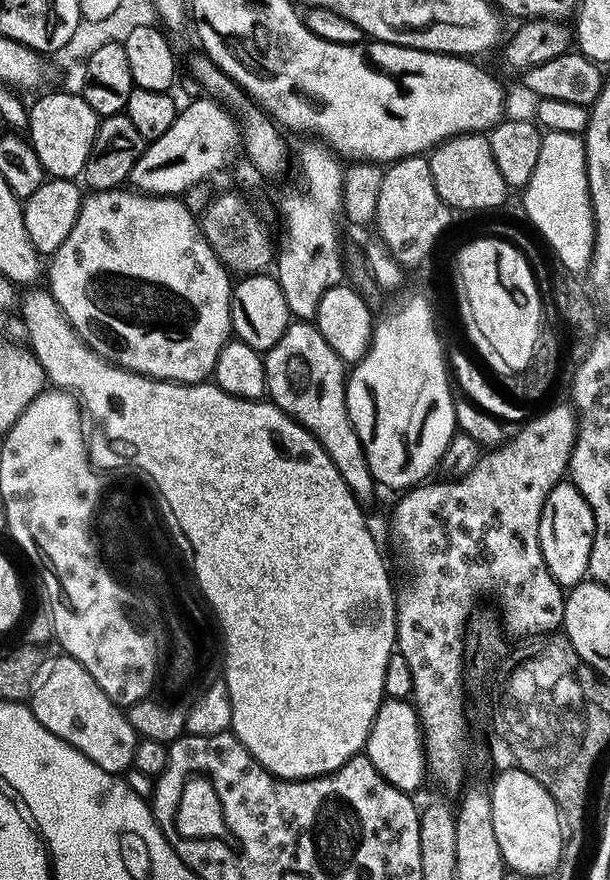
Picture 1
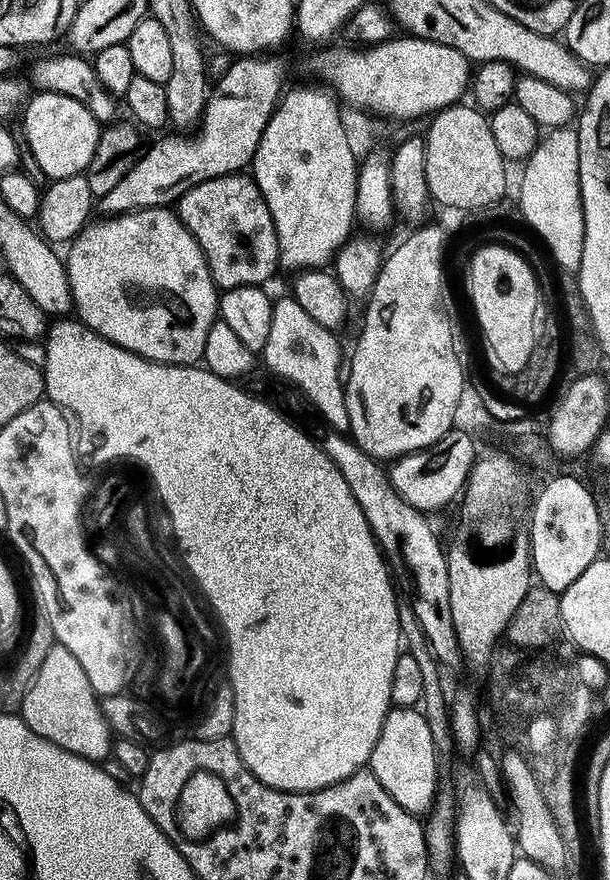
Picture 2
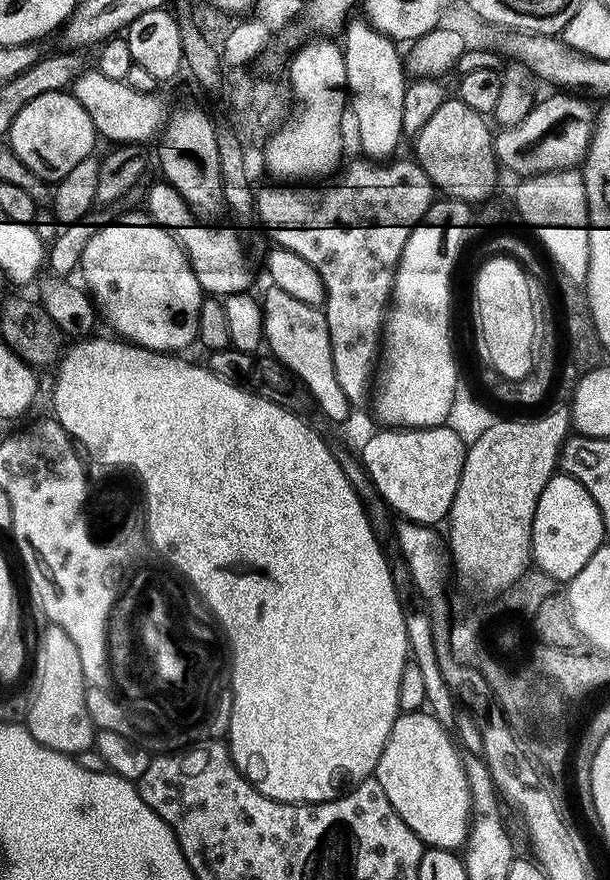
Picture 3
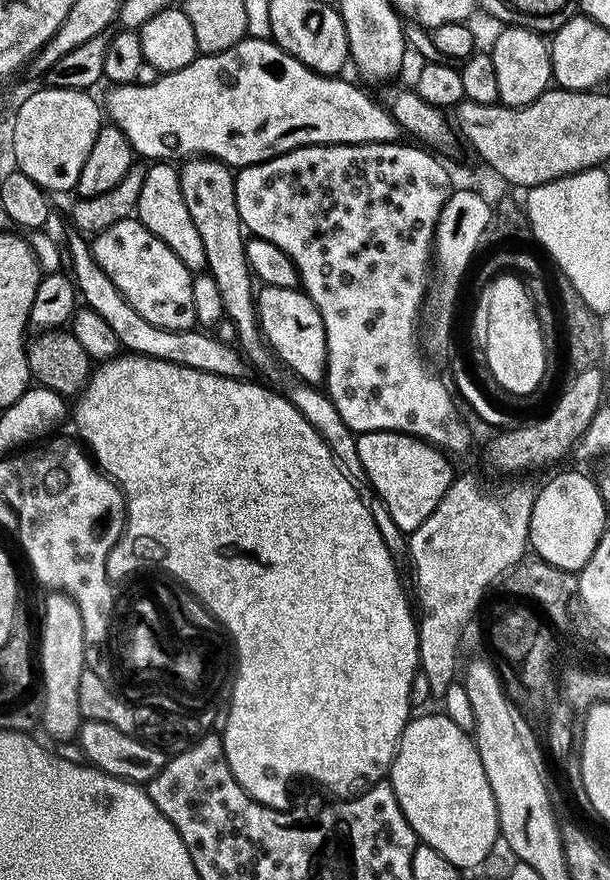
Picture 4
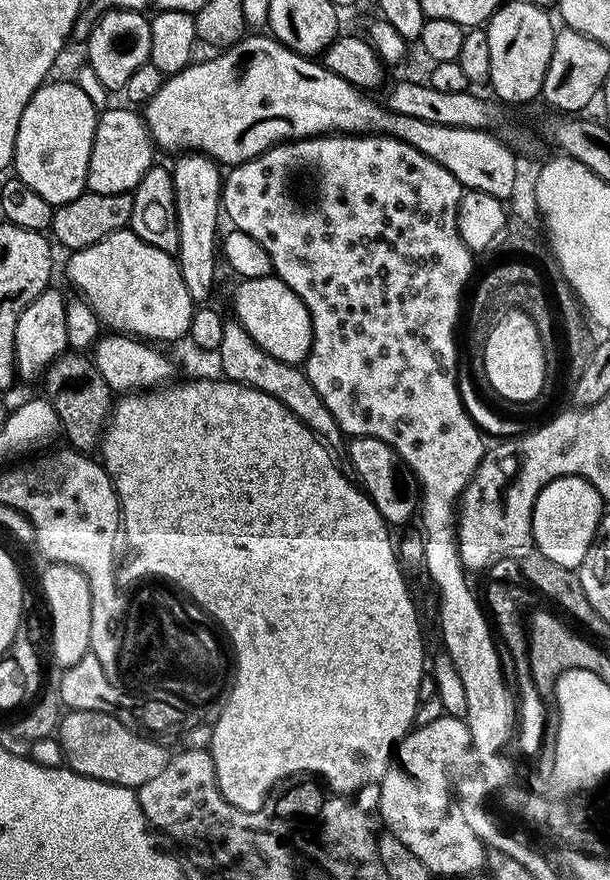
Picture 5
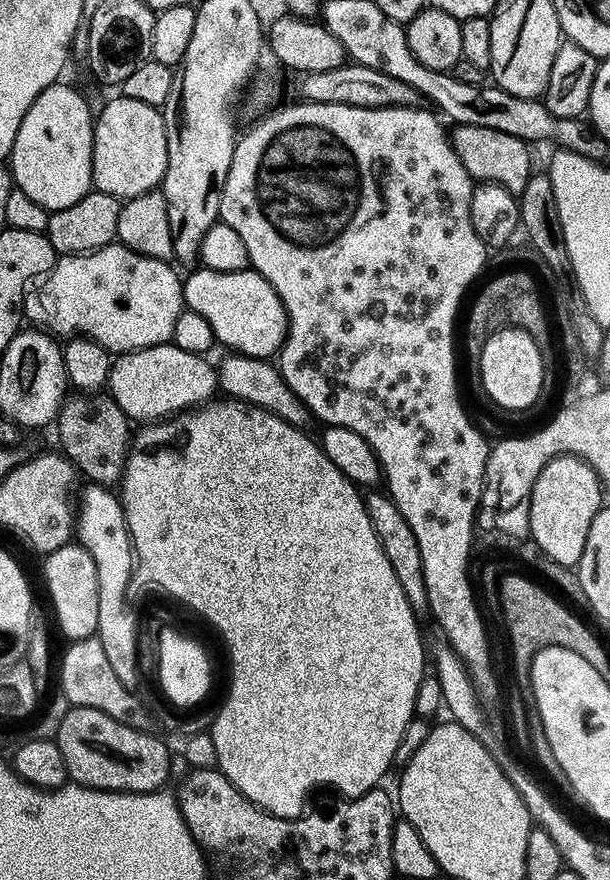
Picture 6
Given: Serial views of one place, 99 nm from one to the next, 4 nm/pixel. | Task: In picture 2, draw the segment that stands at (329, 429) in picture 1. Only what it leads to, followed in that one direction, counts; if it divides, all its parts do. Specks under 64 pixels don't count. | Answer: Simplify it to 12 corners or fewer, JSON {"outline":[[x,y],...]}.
{"outline":[[272,305],[264,364],[348,432],[337,333]]}

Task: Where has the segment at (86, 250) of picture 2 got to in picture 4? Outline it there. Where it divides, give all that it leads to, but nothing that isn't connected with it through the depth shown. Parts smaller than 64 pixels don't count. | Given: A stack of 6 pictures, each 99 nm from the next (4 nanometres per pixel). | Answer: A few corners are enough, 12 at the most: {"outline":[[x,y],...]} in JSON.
{"outline":[[139,220],[91,241],[146,322],[196,324],[193,273]]}

